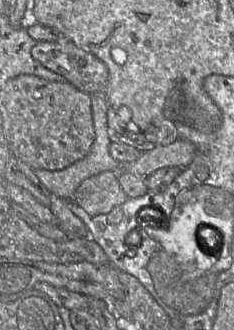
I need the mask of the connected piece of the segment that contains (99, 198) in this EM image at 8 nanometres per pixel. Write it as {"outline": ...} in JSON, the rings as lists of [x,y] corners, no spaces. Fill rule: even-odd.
{"outline":[[[105,171],[85,179],[74,198],[92,214],[106,214],[123,204],[128,196],[120,184],[119,172]]]}

